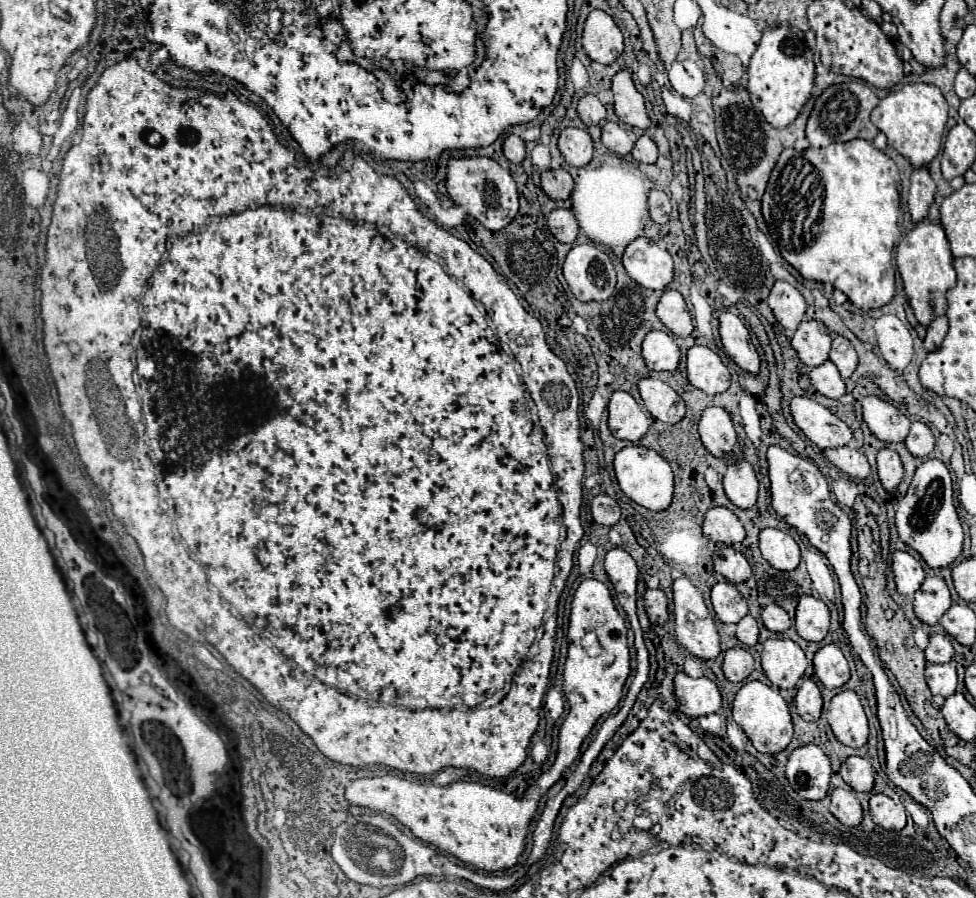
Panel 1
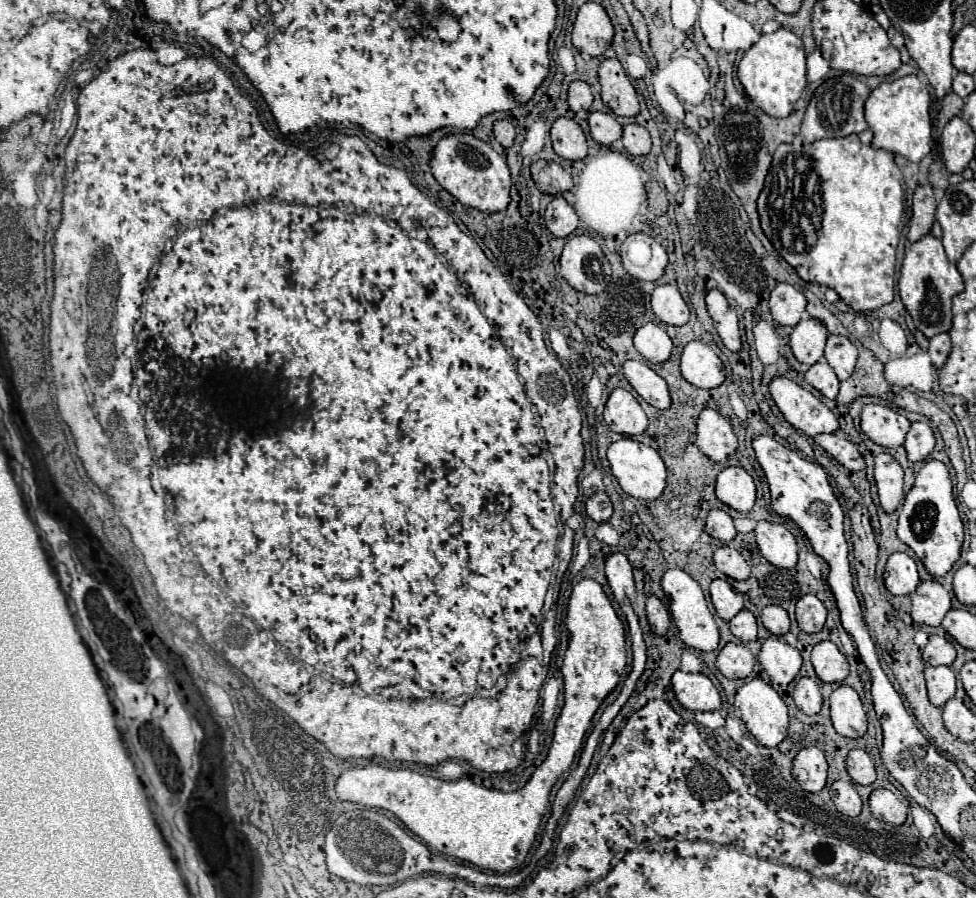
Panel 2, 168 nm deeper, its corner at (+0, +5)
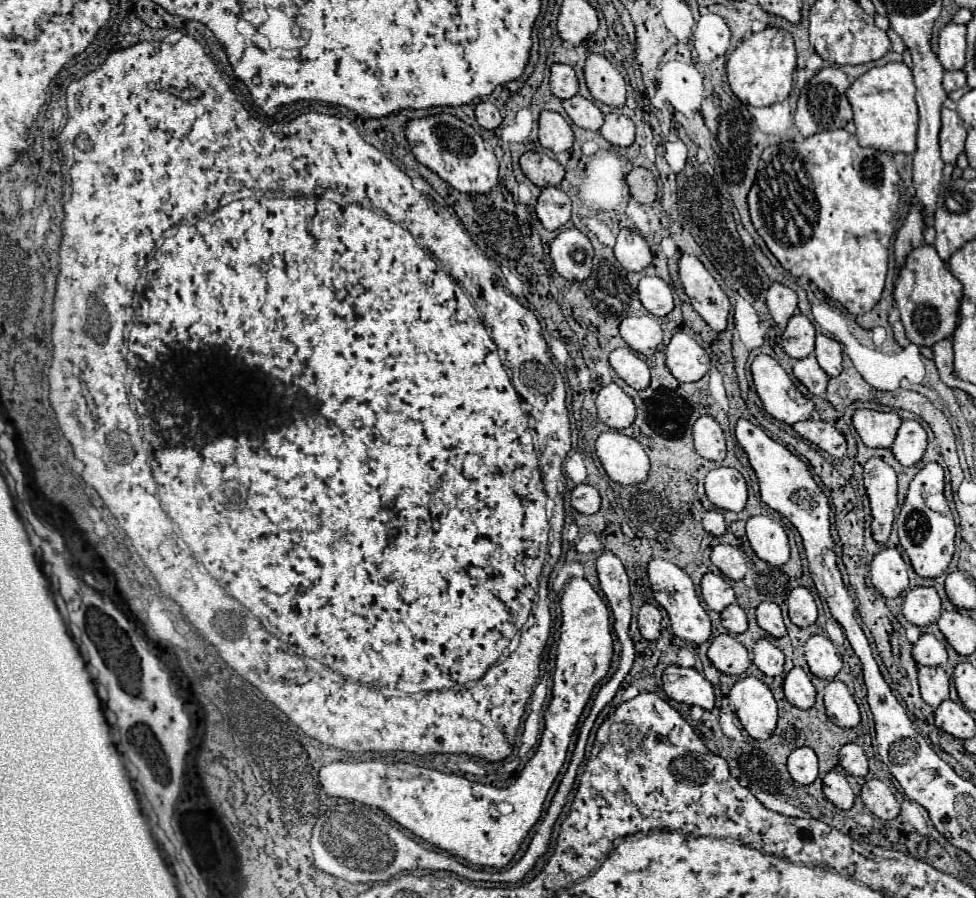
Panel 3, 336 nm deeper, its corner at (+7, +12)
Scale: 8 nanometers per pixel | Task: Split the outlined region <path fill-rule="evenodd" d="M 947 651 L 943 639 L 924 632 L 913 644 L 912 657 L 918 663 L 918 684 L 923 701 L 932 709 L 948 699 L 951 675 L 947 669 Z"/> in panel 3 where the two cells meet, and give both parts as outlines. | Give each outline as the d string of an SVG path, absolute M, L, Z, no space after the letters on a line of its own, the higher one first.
M929 632L922 633L919 640L913 644L912 657L918 666L947 667L947 655L943 639L935 637Z
M918 666L918 684L923 701L928 703L932 709L937 708L942 701L948 699L949 681L951 675L944 666L926 667Z

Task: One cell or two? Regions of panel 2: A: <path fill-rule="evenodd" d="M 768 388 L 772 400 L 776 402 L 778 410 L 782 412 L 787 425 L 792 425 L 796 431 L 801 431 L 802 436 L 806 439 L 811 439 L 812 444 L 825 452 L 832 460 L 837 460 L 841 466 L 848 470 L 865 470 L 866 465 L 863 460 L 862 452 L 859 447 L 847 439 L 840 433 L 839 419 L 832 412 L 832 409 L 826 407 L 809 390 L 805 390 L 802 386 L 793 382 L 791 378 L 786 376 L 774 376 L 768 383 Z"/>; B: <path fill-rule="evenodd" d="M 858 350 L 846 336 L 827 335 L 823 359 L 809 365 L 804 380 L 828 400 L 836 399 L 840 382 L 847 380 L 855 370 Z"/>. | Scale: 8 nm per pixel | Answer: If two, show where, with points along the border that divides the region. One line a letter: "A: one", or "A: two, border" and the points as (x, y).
A: two, border (839, 432), (818, 433), (811, 439)
B: two, border (823, 359), (833, 370), (840, 381)

